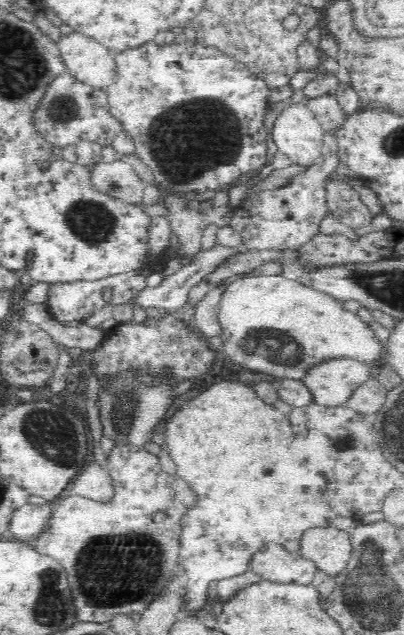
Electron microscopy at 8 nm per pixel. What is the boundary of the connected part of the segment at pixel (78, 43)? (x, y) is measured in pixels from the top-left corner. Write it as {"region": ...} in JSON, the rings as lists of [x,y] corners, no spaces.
{"region":[[[73,30],[57,39],[67,71],[92,88],[105,89],[114,80],[112,51],[85,33]]]}

